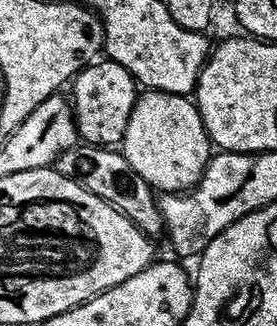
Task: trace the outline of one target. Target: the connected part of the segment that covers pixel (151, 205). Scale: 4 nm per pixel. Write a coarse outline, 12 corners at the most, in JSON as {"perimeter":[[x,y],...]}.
{"perimeter":[[77,143],[62,175],[125,213],[150,238],[165,232],[151,185],[123,152]]}

